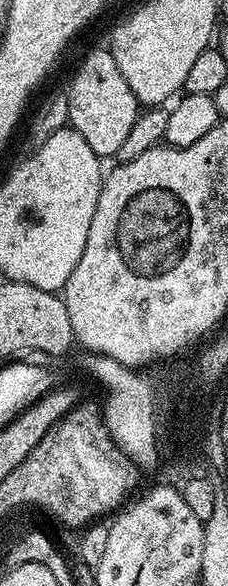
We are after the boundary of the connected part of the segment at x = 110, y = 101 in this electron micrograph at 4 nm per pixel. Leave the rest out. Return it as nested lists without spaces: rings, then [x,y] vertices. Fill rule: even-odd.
[[[108,49],[93,50],[77,66],[73,79],[67,85],[69,96],[68,125],[91,144],[91,152],[98,156],[115,156],[123,145],[123,139],[131,132],[131,124],[135,124],[139,113],[137,97],[127,88],[127,80],[123,80],[123,72],[119,72],[119,64],[115,64]]]

